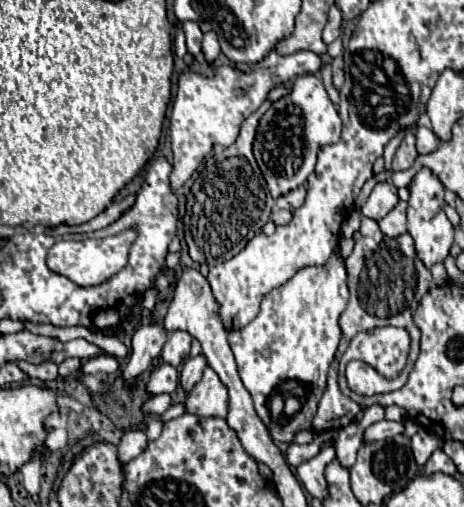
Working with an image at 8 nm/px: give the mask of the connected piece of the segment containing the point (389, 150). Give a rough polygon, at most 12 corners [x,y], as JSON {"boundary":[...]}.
{"boundary":[[401,128],[384,148],[385,169],[391,169],[393,156],[409,128]]}

